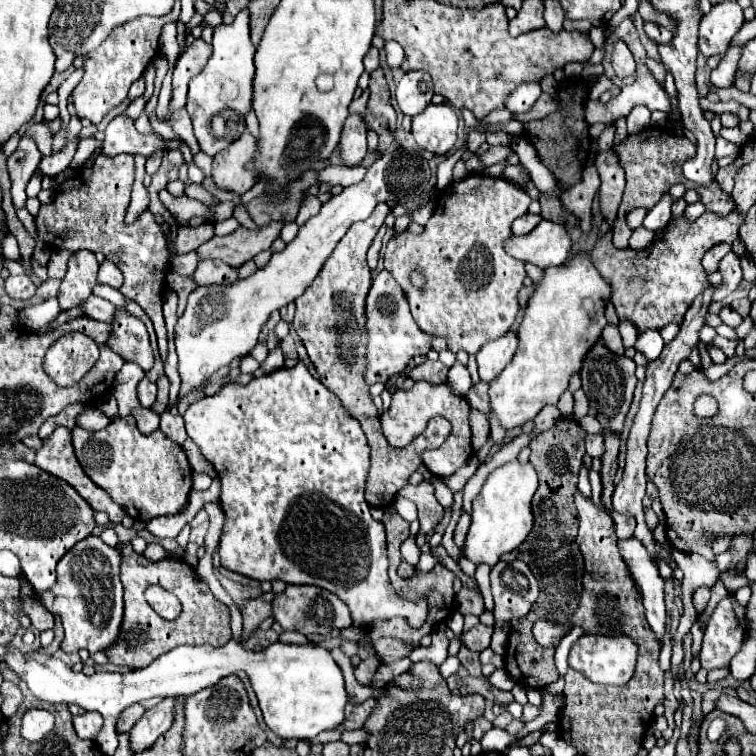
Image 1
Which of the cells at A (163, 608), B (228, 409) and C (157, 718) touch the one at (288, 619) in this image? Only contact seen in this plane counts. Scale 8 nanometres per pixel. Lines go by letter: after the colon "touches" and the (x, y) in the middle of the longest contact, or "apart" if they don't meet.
A: apart
B: touches (327, 591)
C: apart

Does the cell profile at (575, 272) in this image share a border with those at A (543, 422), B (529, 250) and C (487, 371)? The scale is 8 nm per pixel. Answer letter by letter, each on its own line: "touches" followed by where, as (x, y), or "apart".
A: touches (543, 408)
B: touches (556, 265)
C: touches (511, 358)

